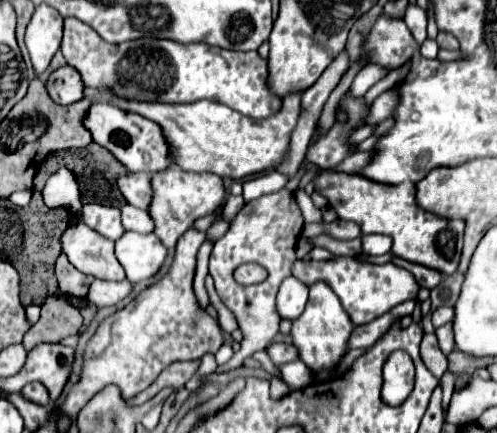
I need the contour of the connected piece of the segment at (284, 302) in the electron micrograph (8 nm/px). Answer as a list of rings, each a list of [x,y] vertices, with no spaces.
[[[287,277],[281,283],[281,289],[277,293],[277,313],[281,319],[295,321],[303,311],[307,303],[307,285],[297,281],[295,277]]]

